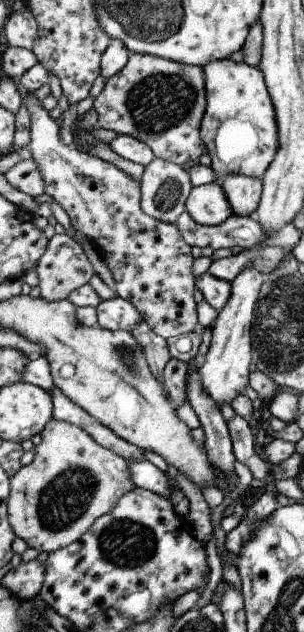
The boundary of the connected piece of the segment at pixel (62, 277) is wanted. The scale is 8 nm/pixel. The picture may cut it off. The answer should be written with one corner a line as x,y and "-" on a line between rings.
67,233
56,234
48,240
45,254
42,254
38,260
36,271
39,277
40,296
46,301
67,299
73,289
89,283
89,280
95,274
93,265
82,246

